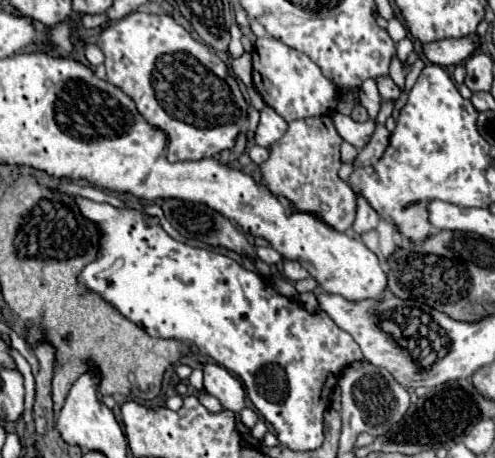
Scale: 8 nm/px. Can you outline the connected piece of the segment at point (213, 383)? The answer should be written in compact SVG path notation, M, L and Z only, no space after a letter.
M209 363L203 367L203 373L205 373L205 391L217 397L223 409L239 413L245 407L243 385L225 367Z

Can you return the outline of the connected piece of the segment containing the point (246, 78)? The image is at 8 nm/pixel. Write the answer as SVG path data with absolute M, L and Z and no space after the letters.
M245 51L241 57L229 57L229 63L235 71L235 75L247 85L247 89L251 87L251 53Z

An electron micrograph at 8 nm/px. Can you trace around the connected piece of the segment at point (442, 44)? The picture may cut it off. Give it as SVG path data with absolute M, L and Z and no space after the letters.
M479 37L469 39L441 39L423 45L423 55L435 65L457 65L463 63L479 45Z

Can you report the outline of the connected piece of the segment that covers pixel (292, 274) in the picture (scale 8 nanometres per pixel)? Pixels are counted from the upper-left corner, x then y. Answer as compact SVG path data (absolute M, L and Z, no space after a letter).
M285 259L283 273L285 273L285 277L291 279L291 281L301 281L301 279L307 279L307 277L309 277L309 273L307 273L297 261L289 261L289 259Z

